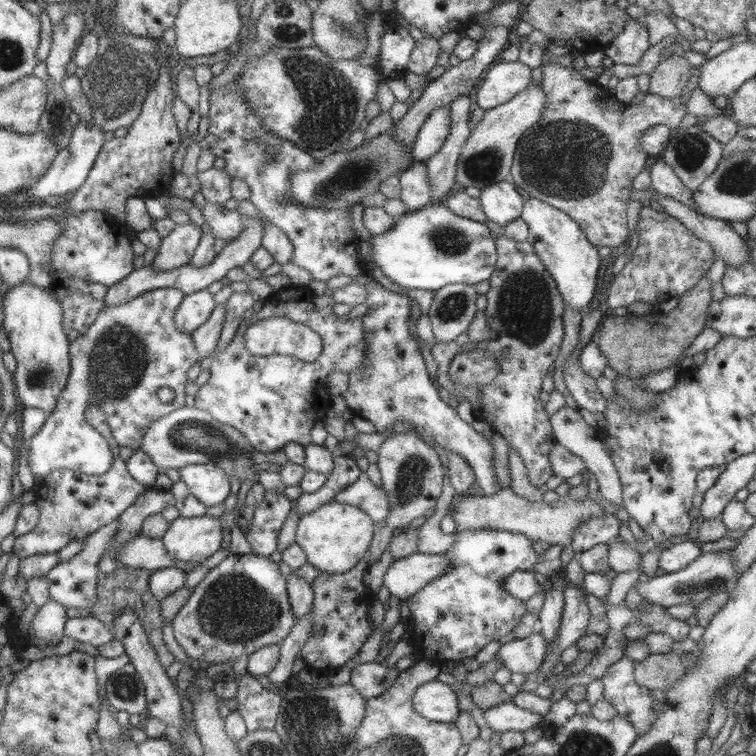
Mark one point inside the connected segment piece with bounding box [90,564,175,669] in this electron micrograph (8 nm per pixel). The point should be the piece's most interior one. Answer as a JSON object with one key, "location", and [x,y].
{"location":[124,587]}

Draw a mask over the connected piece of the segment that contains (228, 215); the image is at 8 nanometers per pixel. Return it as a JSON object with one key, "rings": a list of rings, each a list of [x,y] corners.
{"rings":[[[206,202],[200,209],[203,220],[211,228],[211,234],[223,240],[237,238],[241,232],[241,216],[235,211],[230,210],[222,205]]]}

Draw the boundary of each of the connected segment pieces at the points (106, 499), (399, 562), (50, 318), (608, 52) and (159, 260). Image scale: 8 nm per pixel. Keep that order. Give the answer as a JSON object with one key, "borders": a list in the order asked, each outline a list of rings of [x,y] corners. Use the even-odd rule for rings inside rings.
{"borders":[[[[89,406],[85,410],[84,418],[101,436],[111,440],[111,468],[109,466],[109,470],[99,476],[82,476],[78,472],[73,472],[71,468],[57,468],[38,483],[34,488],[36,505],[39,508],[37,525],[27,534],[17,537],[11,550],[19,560],[35,554],[56,554],[66,544],[87,537],[97,528],[118,518],[121,512],[147,489],[127,472],[126,462],[117,454],[118,444],[112,436],[103,412],[98,407]]],[[[415,551],[413,554],[393,560],[382,578],[382,585],[389,594],[401,601],[423,588],[437,576],[445,575],[449,560],[445,554],[427,554]]],[[[28,280],[15,287],[3,288],[3,327],[7,334],[7,339],[11,344],[10,351],[16,360],[16,368],[12,372],[14,380],[14,390],[19,401],[19,405],[35,408],[51,413],[56,406],[56,401],[61,395],[70,371],[70,358],[68,347],[69,340],[66,338],[66,331],[62,328],[62,313],[58,306],[54,291],[47,288],[34,286]]],[[[640,19],[627,20],[623,30],[602,51],[616,65],[637,65],[643,52],[649,48],[647,28]]],[[[192,221],[176,224],[169,234],[161,237],[150,268],[168,272],[189,263],[195,253],[202,232]]]]}

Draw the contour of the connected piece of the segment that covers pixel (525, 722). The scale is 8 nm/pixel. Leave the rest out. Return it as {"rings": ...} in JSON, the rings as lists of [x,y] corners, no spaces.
{"rings":[[[504,701],[482,710],[484,720],[493,732],[505,733],[507,730],[518,730],[523,733],[535,725],[543,725],[543,716],[529,712],[511,701]]]}

